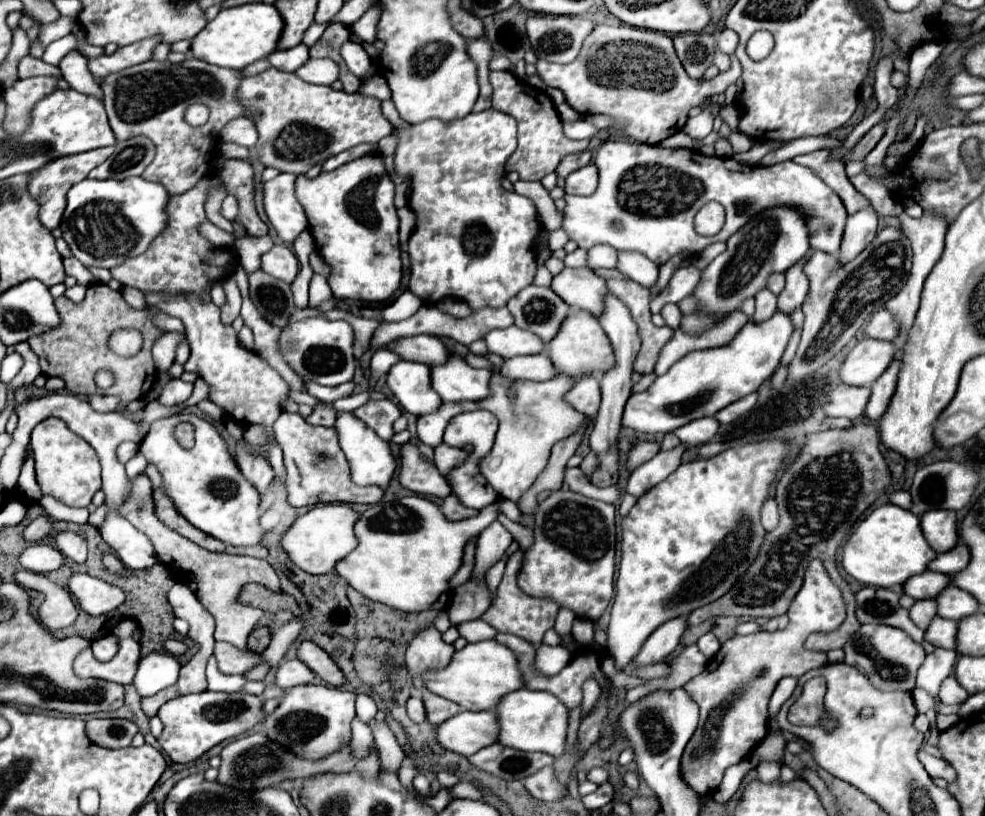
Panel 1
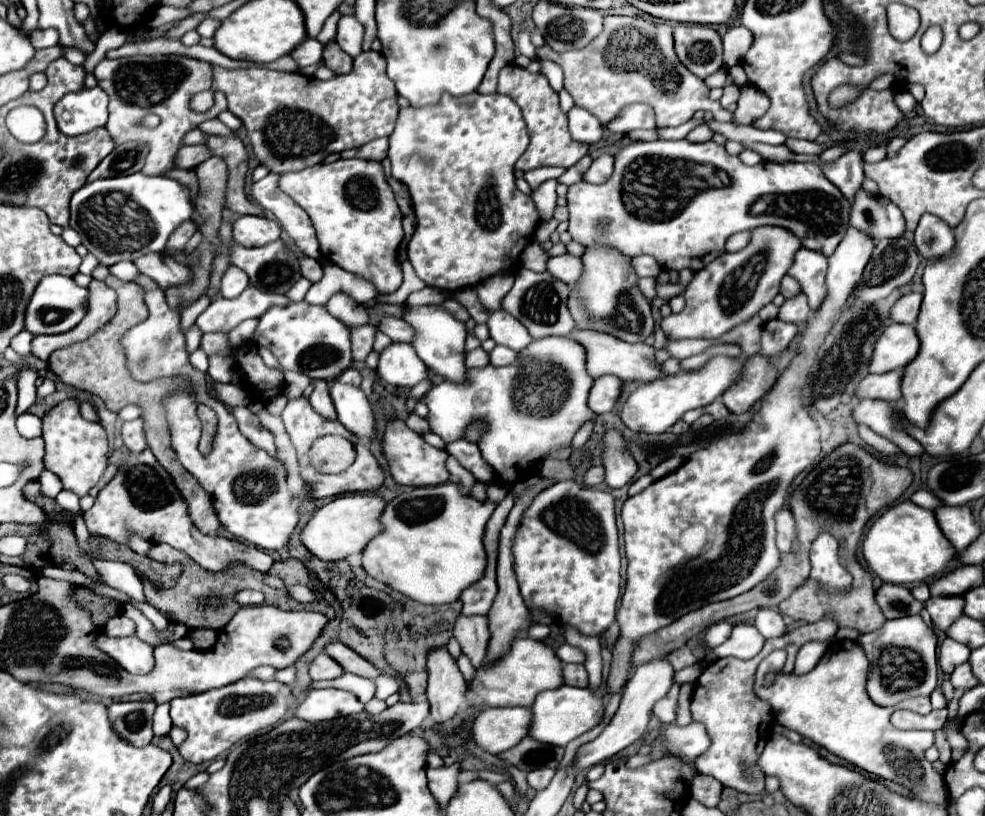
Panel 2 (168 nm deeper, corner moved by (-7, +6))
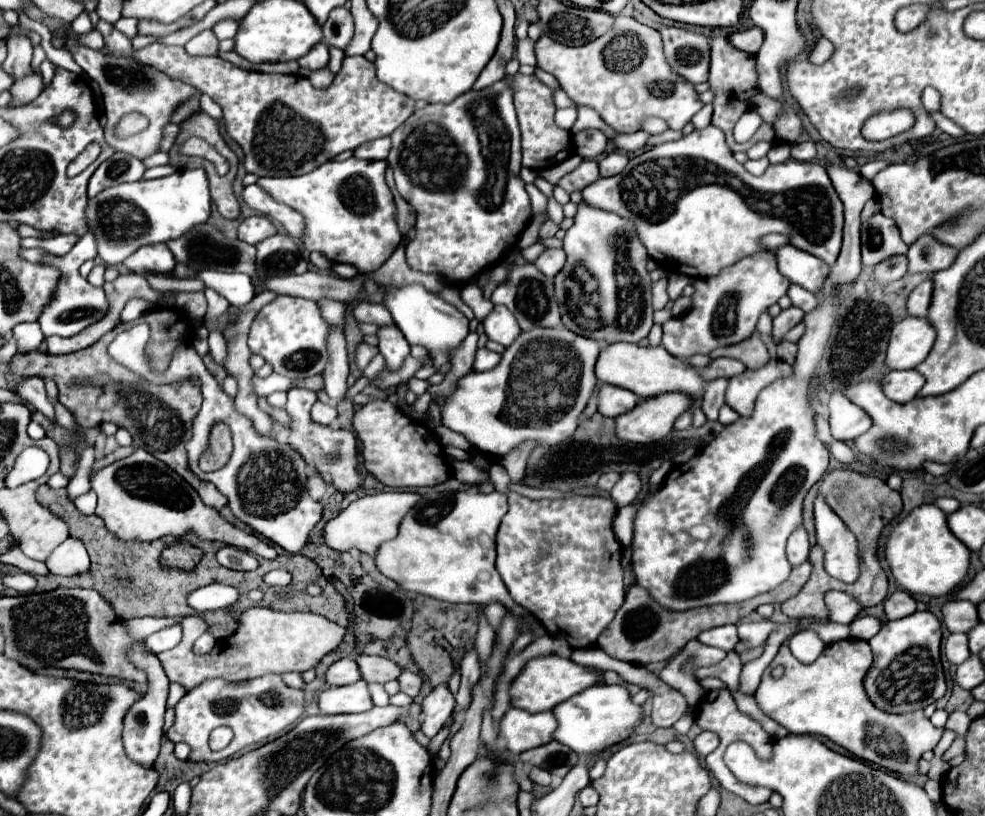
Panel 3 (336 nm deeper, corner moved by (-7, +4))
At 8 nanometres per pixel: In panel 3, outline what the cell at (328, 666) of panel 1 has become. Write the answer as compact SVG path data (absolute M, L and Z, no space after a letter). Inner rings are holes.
M357 655L355 657L361 675L367 683L387 683L397 679L397 675L403 673L403 669L385 657L369 657L369 655Z

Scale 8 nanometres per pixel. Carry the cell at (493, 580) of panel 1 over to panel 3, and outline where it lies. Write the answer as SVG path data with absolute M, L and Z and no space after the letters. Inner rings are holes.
M557 655L539 657L527 663L521 675L511 683L511 706L525 709L529 713L543 713L551 711L557 703L581 693L583 689L599 683L599 673L591 671L583 665L573 663L571 659L561 659Z

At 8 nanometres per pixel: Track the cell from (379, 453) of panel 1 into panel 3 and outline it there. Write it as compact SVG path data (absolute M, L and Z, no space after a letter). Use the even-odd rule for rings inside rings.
M331 325L329 339L329 363L323 371L325 379L325 391L333 403L341 401L347 391L347 375L349 375L349 363L347 363L347 347L345 347L345 333Z

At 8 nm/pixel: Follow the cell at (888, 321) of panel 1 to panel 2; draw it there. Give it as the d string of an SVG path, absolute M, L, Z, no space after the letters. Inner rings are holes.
M907 293L903 295L891 309L891 321L893 323L907 323L913 325L919 313L919 305L921 305L923 295L921 293Z

